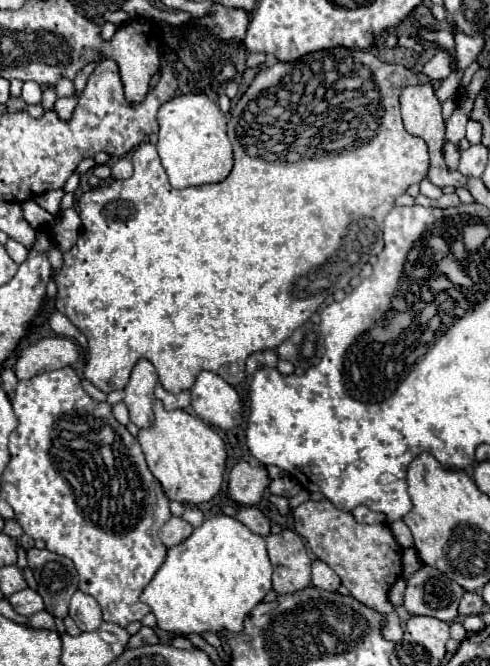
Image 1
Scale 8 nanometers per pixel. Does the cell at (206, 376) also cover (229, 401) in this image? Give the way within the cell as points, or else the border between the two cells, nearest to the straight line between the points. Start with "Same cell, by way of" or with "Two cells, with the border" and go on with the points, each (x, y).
Same cell, by way of (211, 391), (221, 397)

